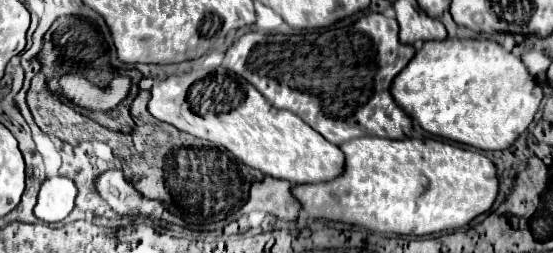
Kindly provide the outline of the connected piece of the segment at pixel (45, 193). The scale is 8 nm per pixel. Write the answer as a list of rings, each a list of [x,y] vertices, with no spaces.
[[[48,177],[44,179],[34,215],[46,223],[60,223],[74,209],[76,185],[68,177]]]

